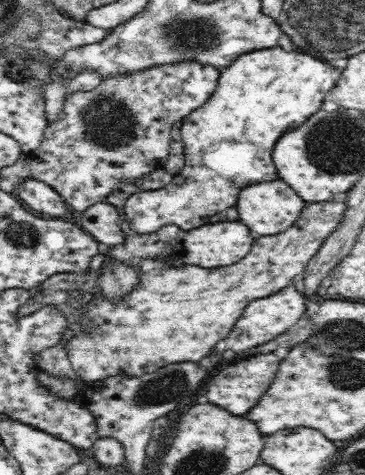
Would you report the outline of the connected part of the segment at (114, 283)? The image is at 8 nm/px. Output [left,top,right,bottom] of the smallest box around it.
[96,256,138,299]

